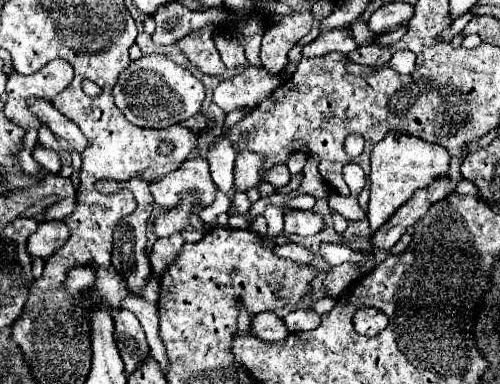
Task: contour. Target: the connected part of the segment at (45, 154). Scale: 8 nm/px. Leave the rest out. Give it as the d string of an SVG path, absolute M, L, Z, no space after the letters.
M35 147L33 149L33 157L37 163L41 163L45 169L49 169L51 173L59 173L61 169L61 159L59 153L53 149L45 149L45 147Z

